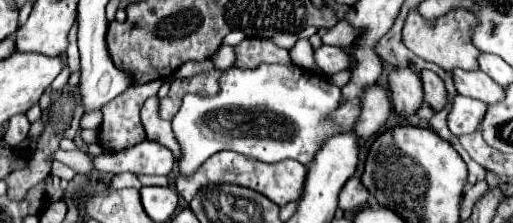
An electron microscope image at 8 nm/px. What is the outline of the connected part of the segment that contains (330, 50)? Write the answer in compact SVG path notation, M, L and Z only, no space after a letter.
M322 45L322 47L314 49L314 63L316 63L326 75L334 75L334 73L338 73L338 71L348 69L348 55L346 55L340 47Z

